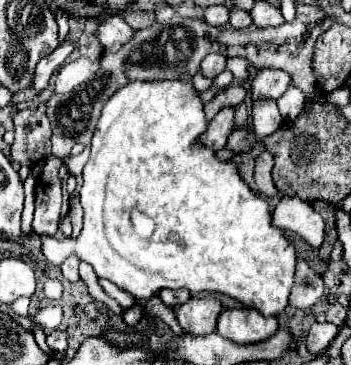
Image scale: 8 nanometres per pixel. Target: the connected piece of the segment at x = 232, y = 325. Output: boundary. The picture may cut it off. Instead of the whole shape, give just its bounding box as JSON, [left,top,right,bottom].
[216,309,278,343]

